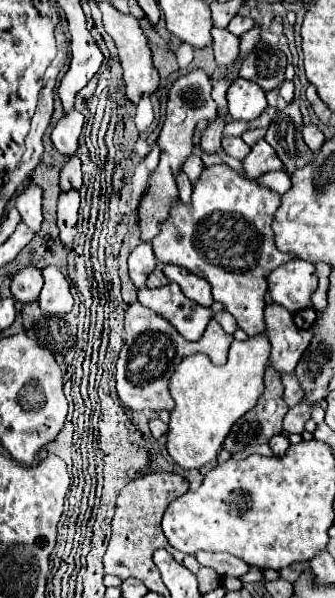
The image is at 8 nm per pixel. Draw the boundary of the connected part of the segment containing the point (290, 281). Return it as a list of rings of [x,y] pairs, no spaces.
[[[291,259],[269,275],[269,295],[291,313],[307,309],[317,289],[315,265],[303,259]]]

